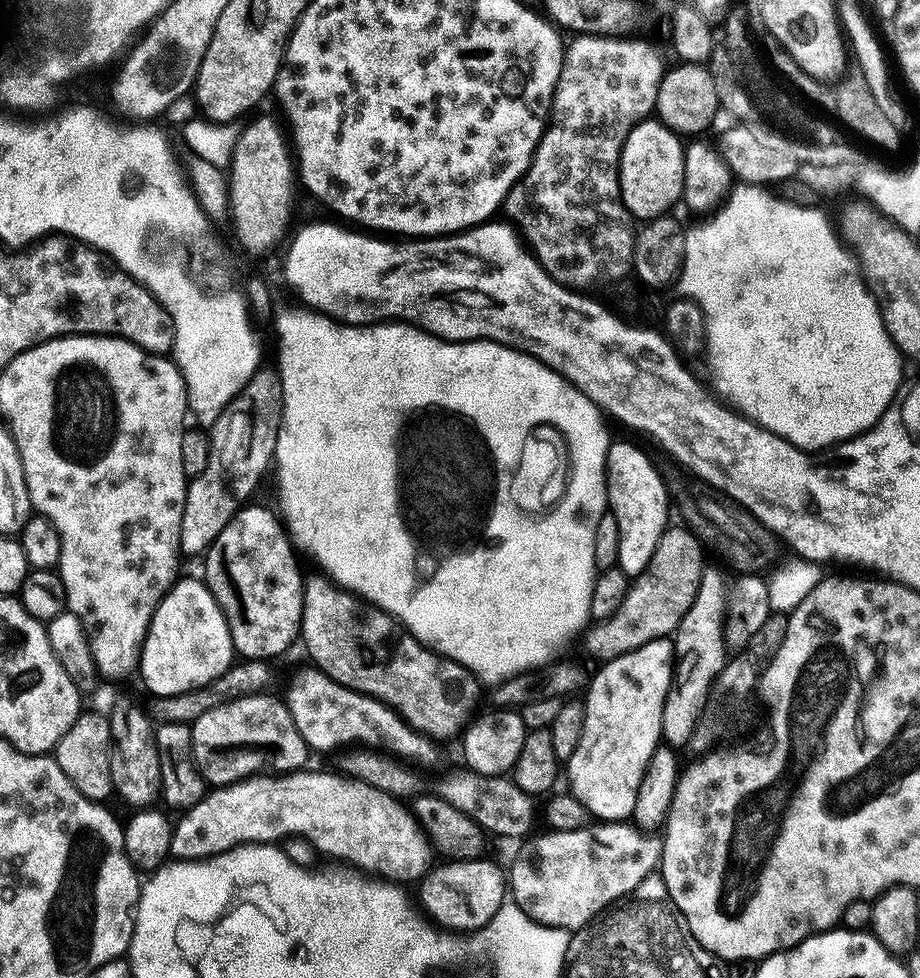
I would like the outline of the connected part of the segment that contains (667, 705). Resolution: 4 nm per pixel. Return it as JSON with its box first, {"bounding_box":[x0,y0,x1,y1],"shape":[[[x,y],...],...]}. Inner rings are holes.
{"bounding_box":[660,567,730,750],"shape":[[[705,567],[700,575],[694,600],[690,602],[690,610],[686,610],[674,633],[674,671],[672,685],[662,706],[660,731],[667,747],[683,750],[692,744],[696,724],[708,702],[708,691],[725,666],[724,624],[728,615],[729,599],[730,580],[728,584],[727,578],[718,569]]]}

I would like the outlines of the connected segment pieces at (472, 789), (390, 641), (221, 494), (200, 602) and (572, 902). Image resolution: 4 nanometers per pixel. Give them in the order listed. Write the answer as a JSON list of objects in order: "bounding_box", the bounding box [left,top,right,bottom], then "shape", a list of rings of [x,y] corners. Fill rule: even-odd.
[{"bounding_box":[439,770,535,838],"shape":[[[463,770],[443,780],[439,795],[459,812],[470,815],[483,831],[506,838],[526,835],[534,822],[535,799],[508,776],[479,777],[471,770]]]},{"bounding_box":[300,575,482,741],"shape":[[[319,575],[304,576],[304,609],[300,619],[300,636],[302,644],[304,640],[309,658],[312,659],[309,661],[334,682],[387,704],[410,727],[423,732],[425,736],[440,741],[454,735],[456,731],[457,735],[469,723],[468,714],[476,704],[476,695],[482,691],[476,677],[461,664],[447,660],[445,656],[439,656],[431,648],[417,642],[388,613],[380,608],[373,608],[356,593],[337,586],[327,575]]]},{"bounding_box":[180,370,284,557],"shape":[[[261,370],[252,376],[244,387],[224,408],[222,415],[210,425],[210,462],[200,476],[193,476],[188,481],[188,493],[182,510],[182,530],[180,531],[180,551],[185,557],[207,553],[208,547],[222,534],[226,522],[234,518],[239,508],[245,507],[253,499],[252,491],[260,484],[264,471],[269,471],[276,454],[276,439],[280,429],[280,412],[284,409],[284,395],[279,375],[275,371]]]},{"bounding_box":[138,578,234,696],"shape":[[[200,578],[177,579],[172,589],[160,599],[160,604],[154,610],[152,621],[148,624],[148,635],[145,636],[140,649],[138,676],[144,679],[145,686],[150,690],[149,693],[152,696],[174,696],[190,692],[214,682],[214,678],[221,676],[227,668],[232,667],[233,663],[234,649],[228,623],[208,585]]]},{"bounding_box":[510,822,662,930],"shape":[[[596,822],[586,828],[578,830],[570,830],[569,832],[549,831],[549,836],[540,836],[533,842],[529,848],[524,848],[520,852],[520,857],[512,864],[512,872],[510,868],[510,896],[521,910],[537,924],[545,924],[551,928],[566,928],[575,930],[583,928],[584,925],[592,923],[597,916],[601,915],[609,906],[615,905],[617,902],[632,895],[638,885],[642,883],[647,876],[653,875],[657,871],[660,863],[660,845],[662,843],[659,835],[653,834],[648,830],[641,830],[631,822]]]}]

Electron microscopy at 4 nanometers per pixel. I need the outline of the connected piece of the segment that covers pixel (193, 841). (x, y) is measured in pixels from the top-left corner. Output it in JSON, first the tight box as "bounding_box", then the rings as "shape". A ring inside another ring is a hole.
{"bounding_box":[170,771,434,882],"shape":[[[308,771],[261,774],[241,780],[238,784],[213,787],[193,808],[187,809],[181,815],[184,817],[180,821],[175,821],[170,842],[171,855],[177,861],[191,862],[206,860],[209,856],[217,856],[248,844],[271,845],[285,838],[299,838],[307,841],[321,857],[333,856],[336,860],[345,860],[346,863],[361,868],[356,869],[361,873],[371,874],[384,882],[416,882],[430,871],[434,860],[433,845],[419,820],[405,805],[405,809],[400,805],[403,803],[397,797],[359,779]]]}

